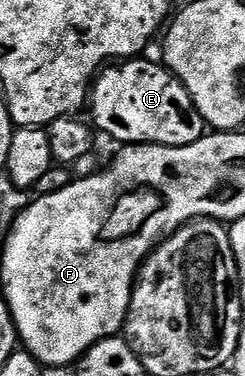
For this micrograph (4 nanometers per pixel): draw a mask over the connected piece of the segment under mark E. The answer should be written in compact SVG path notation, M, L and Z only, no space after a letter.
M145 56L102 69L91 87L91 106L92 102L92 125L118 144L183 146L195 144L207 133L203 116L183 83L160 61L148 62Z

